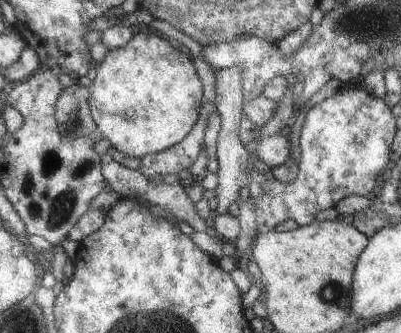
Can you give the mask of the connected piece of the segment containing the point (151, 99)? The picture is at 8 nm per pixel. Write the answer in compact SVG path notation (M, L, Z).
M137 32L129 44L113 49L88 80L93 116L103 137L119 151L140 159L184 141L200 121L201 108L205 102L206 90L200 71L201 69L195 66L195 60L193 62L191 56L175 48L167 37Z

